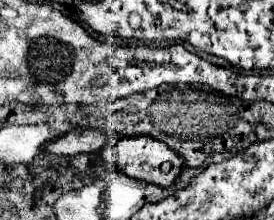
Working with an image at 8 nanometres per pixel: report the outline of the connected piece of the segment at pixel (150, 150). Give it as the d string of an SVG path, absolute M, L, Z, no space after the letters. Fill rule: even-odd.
M148 135L118 139L118 143L114 147L104 149L104 159L106 159L108 165L116 163L116 169L126 173L128 177L148 181L148 183L154 183L154 185L160 185L160 187L174 185L174 181L180 177L180 171L184 169L184 159L182 159L180 153L176 153L174 149L164 145L162 141L156 141L156 139L148 137ZM162 163L170 163L170 173L162 171Z

